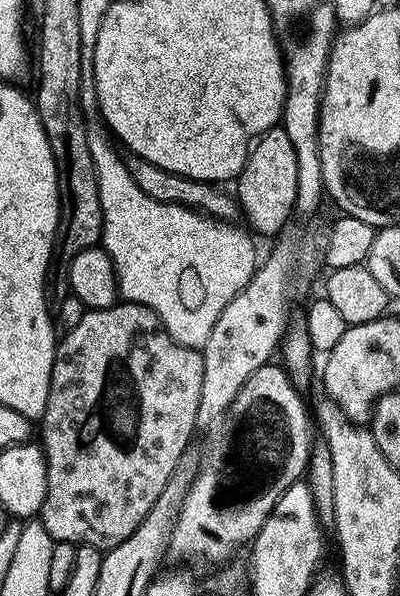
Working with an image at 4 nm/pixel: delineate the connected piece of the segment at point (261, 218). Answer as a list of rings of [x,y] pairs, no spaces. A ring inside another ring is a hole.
[[[283,125],[273,126],[256,139],[239,178],[235,179],[235,186],[239,213],[253,231],[276,234],[287,224],[288,217],[293,217],[298,192],[298,156],[294,154],[294,144],[290,144],[290,136],[286,136]]]

